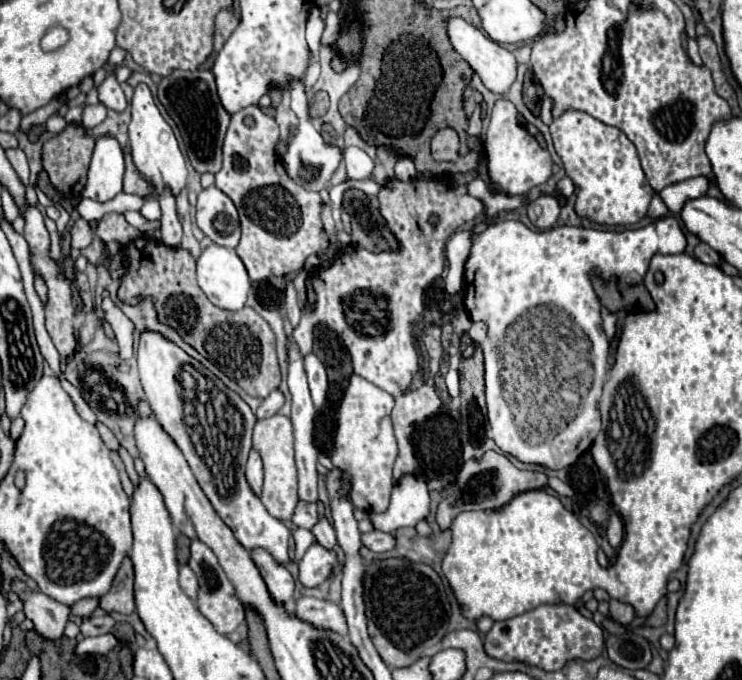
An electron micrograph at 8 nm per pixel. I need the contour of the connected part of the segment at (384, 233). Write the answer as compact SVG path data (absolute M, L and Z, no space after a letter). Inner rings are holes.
M347 189L343 207L351 215L351 243L371 251L395 251L397 239L389 231L381 213L371 213L371 203L359 189Z

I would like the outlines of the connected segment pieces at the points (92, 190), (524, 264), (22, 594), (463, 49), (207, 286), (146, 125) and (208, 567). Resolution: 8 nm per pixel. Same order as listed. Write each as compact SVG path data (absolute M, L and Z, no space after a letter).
M113 135L95 137L95 151L89 167L89 181L83 189L83 197L109 201L123 189L125 159L121 145Z
M663 217L643 229L629 229L625 233L581 227L531 231L521 221L501 221L487 225L481 233L471 233L471 251L463 279L463 301L467 313L471 311L469 315L473 315L473 309L477 309L481 315L479 321L487 325L487 339L481 345L485 355L486 437L497 443L503 453L513 455L521 463L535 463L547 469L573 465L579 455L591 447L601 429L599 397L607 377L607 349L611 347L603 331L601 303L591 277L597 275L603 281L617 277L623 285L637 285L643 281L655 253L683 251L685 235L679 221L673 217Z
M15 579L11 583L13 593L23 601L25 617L35 623L35 631L45 639L59 639L69 621L69 607L53 601L45 593L41 593L33 583L25 583Z
M447 17L445 25L447 25L447 35L449 35L453 49L471 65L471 69L481 77L483 85L487 89L491 89L493 93L505 93L517 75L517 61L515 61L513 53L507 51L505 47L501 47L499 43L491 41L483 31L479 31L477 27L467 23L463 17Z
M209 245L203 249L201 257L197 259L197 283L203 289L203 293L209 297L209 301L221 309L237 311L245 305L247 293L251 289L251 281L247 277L247 269L243 269L243 261L239 261L239 255L233 249L221 247L221 245Z
M139 85L135 89L133 101L131 101L131 123L129 123L129 145L131 145L131 157L139 171L139 175L151 185L151 195L157 199L165 189L171 189L173 195L179 195L187 187L187 167L185 159L179 151L177 139L173 135L173 129L167 125L167 121L161 117L151 91L147 85Z
M193 539L193 541L191 541L189 565L191 565L191 569L197 573L199 585L201 585L201 589L199 589L199 599L197 599L199 611L213 623L213 627L215 627L219 633L227 635L227 633L235 631L237 625L241 625L241 623L245 621L245 607L243 607L243 603L239 601L239 597L237 597L237 593L235 593L235 587L233 587L231 581L227 579L225 571L221 569L221 565L219 565L215 553L213 553L203 541Z

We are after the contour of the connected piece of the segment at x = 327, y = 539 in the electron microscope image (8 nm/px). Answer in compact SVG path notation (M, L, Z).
M317 501L317 513L319 513L319 519L317 523L311 527L311 533L315 535L315 539L321 543L321 545L327 545L327 549L333 549L337 539L335 539L335 529L331 525L331 521L327 519L325 515L325 505L321 501Z

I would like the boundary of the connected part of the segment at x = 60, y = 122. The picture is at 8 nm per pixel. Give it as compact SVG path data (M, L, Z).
M58 114L51 115L47 122L46 122L46 130L57 134L61 132L66 126L68 125L68 122L66 119Z

